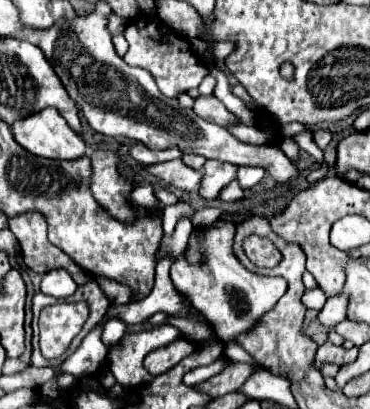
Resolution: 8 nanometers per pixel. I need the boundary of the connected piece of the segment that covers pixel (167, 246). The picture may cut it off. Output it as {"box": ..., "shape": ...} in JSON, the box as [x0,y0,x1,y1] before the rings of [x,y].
{"box":[156,219,194,261],"shape":[[[182,219],[182,221],[176,225],[174,233],[162,239],[162,249],[158,249],[156,259],[160,261],[160,259],[164,259],[166,255],[170,255],[172,261],[176,261],[176,259],[182,255],[182,251],[186,249],[186,245],[188,245],[188,237],[190,237],[192,229],[194,229],[192,221],[190,221],[190,219]]]}

